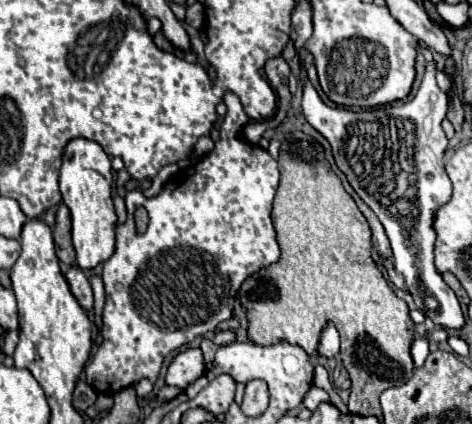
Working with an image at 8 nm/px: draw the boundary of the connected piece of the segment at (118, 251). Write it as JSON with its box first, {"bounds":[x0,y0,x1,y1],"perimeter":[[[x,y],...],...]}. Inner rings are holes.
{"bounds":[84,94,280,394],"perimeter":[[[226,94],[224,104],[228,106],[228,114],[220,130],[220,140],[210,154],[170,178],[162,192],[154,198],[146,198],[138,190],[126,194],[128,218],[116,228],[114,254],[104,262],[102,272],[106,288],[102,324],[104,342],[84,368],[86,382],[96,392],[116,394],[122,388],[134,386],[142,378],[150,378],[154,382],[166,354],[192,342],[196,336],[214,332],[222,320],[232,316],[240,284],[252,272],[266,268],[280,258],[280,246],[270,218],[272,198],[280,176],[278,164],[264,148],[244,140],[242,128],[248,122],[248,116],[238,96]],[[138,206],[144,206],[150,216],[148,230],[144,234],[136,234],[134,228],[134,210]]]}

